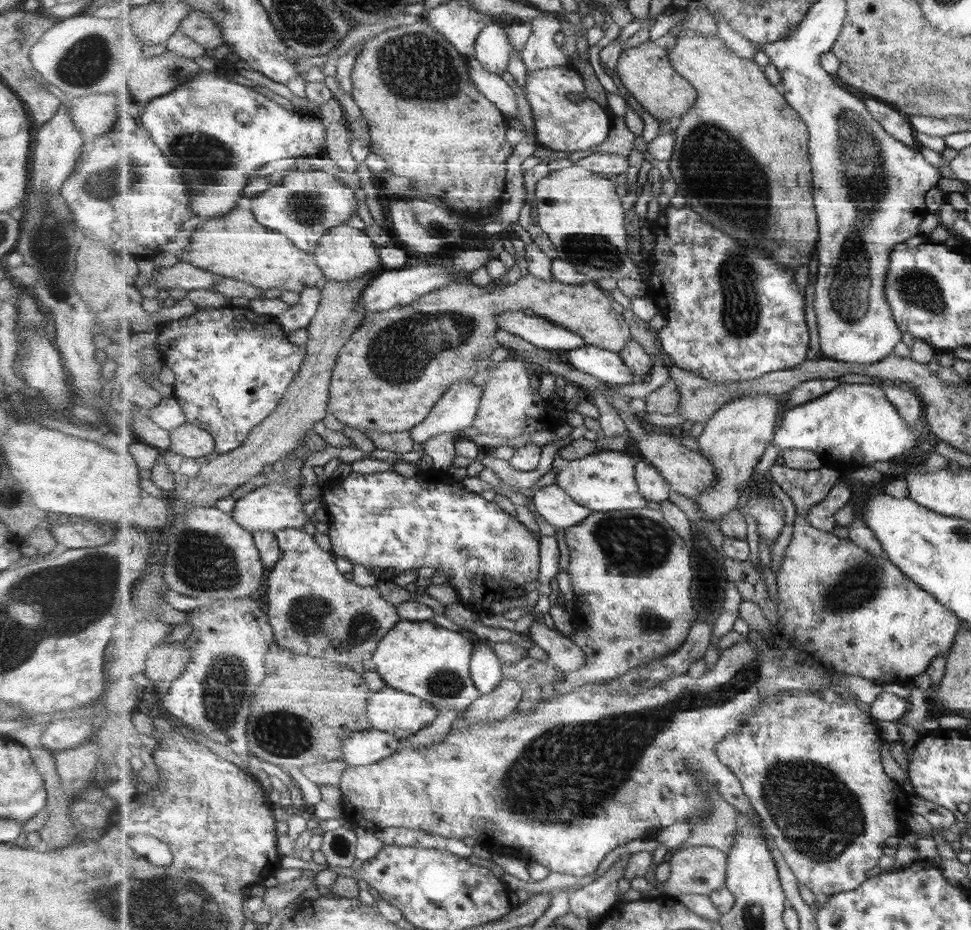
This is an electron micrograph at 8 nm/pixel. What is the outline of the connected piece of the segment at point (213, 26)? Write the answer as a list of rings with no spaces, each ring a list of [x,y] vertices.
[[[192,10],[189,16],[183,19],[180,29],[206,49],[215,49],[226,44],[224,30],[216,17],[203,11]]]

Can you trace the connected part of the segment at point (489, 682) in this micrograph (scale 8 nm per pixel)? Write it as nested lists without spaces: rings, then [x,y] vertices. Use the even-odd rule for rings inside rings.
[[[479,640],[475,644],[470,668],[475,686],[483,695],[496,690],[505,678],[502,660],[486,640]]]

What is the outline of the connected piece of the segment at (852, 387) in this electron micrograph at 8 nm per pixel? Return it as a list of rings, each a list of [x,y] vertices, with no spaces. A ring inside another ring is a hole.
[[[839,383],[839,386],[826,396],[814,399],[801,406],[795,406],[784,414],[780,426],[774,436],[778,444],[779,456],[785,449],[803,449],[816,452],[828,464],[839,466],[845,471],[856,471],[871,467],[877,462],[889,462],[895,456],[907,452],[909,448],[917,448],[921,444],[919,436],[923,434],[923,421],[907,424],[895,405],[888,400],[884,387],[875,384]]]

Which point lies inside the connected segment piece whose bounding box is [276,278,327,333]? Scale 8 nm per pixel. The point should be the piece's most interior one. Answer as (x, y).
(300, 315)

